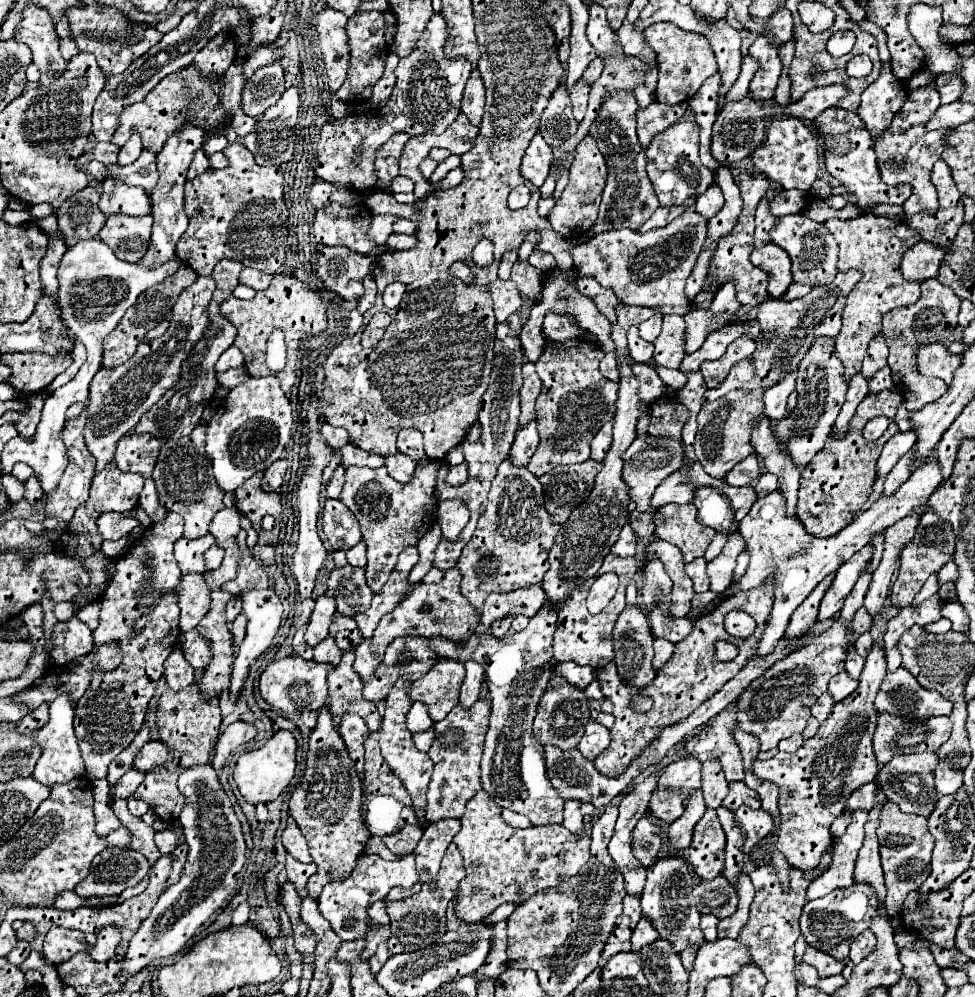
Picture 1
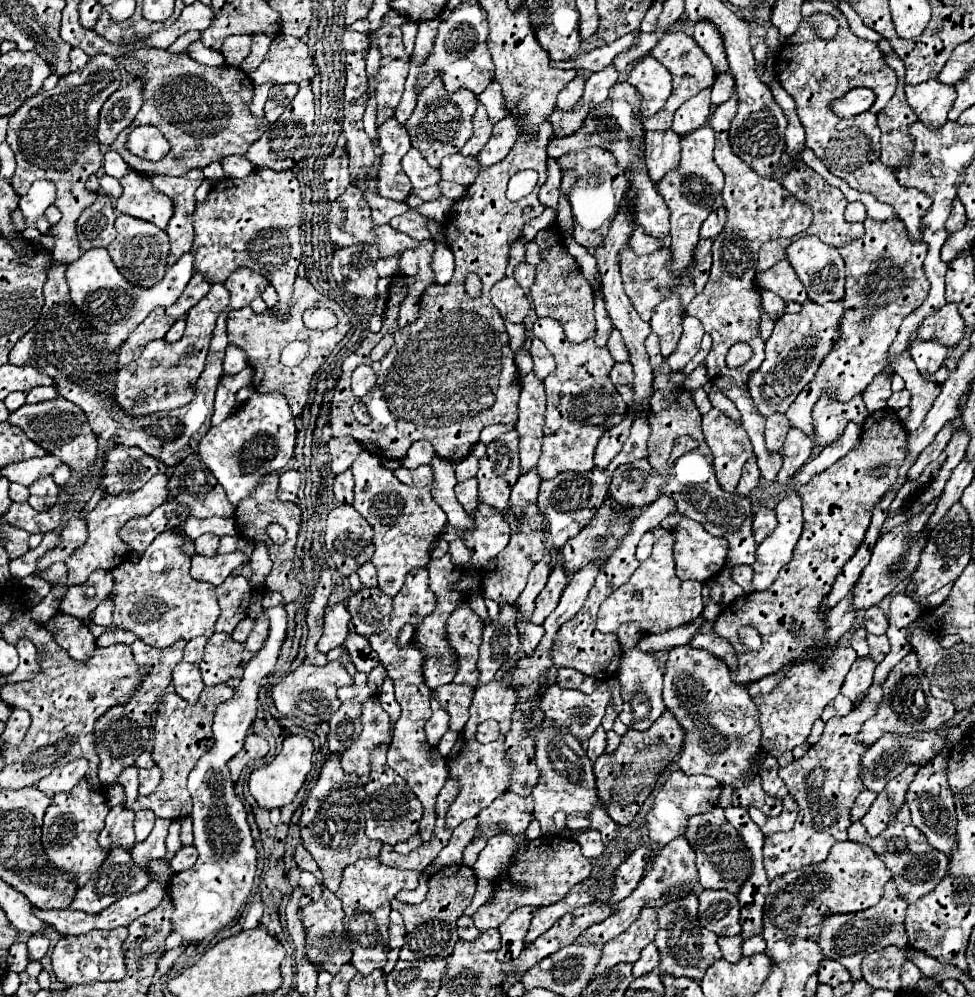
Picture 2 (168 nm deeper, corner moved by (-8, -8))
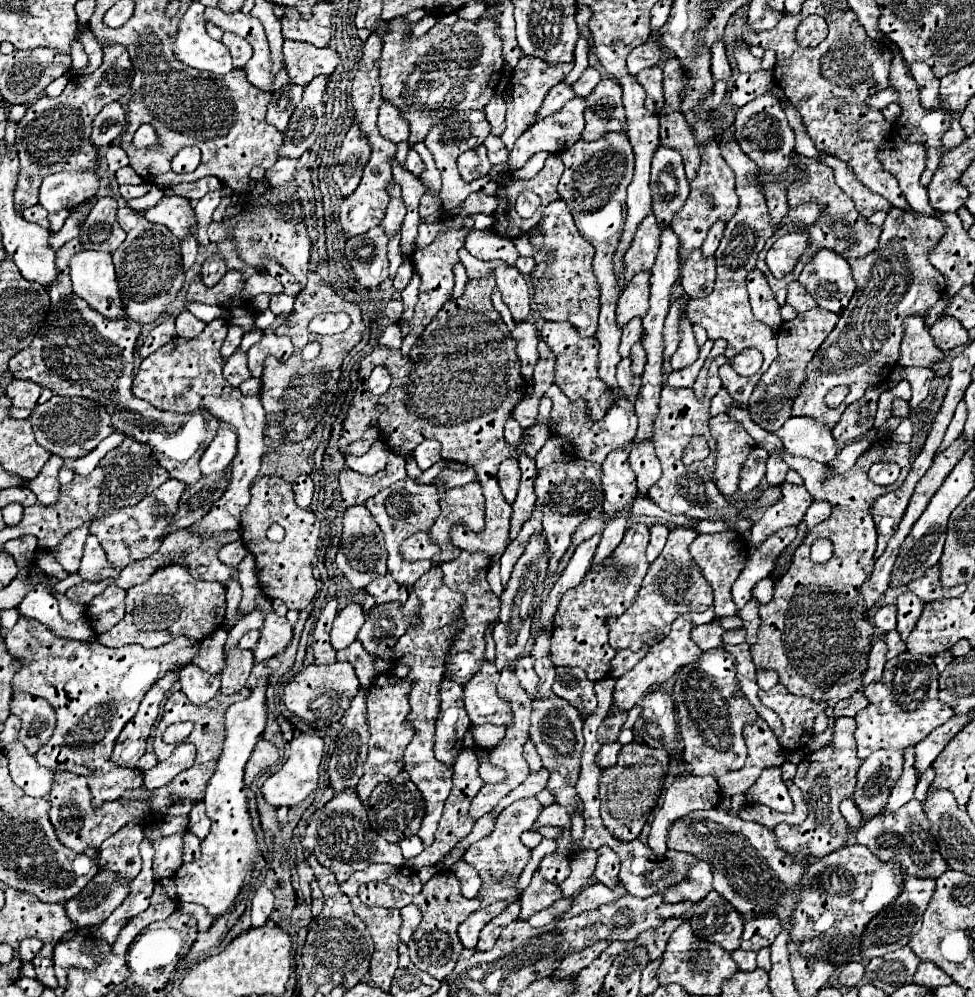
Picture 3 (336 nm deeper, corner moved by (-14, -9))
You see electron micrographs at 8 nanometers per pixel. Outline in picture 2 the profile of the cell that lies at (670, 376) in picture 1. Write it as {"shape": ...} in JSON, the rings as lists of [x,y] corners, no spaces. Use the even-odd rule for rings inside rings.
{"shape":[[[700,387],[700,389],[692,389],[690,393],[692,393],[692,399],[694,399],[694,403],[696,403],[696,407],[700,409],[702,415],[712,409],[712,405],[710,405],[710,401],[708,401],[708,395],[706,395],[706,391],[704,391],[702,387]]]}

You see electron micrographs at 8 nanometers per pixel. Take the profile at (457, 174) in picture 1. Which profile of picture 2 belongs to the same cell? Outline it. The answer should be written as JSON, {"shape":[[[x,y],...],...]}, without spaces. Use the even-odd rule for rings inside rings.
{"shape":[[[510,115],[494,125],[488,143],[476,155],[478,165],[480,165],[480,171],[492,167],[494,163],[502,161],[508,155],[508,151],[510,151],[512,143],[516,141],[516,135],[520,133],[520,129],[522,129],[522,125],[514,117],[510,117]]]}

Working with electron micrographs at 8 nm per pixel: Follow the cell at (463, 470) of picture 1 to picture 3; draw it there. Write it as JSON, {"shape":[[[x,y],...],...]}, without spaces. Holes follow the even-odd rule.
{"shape":[[[478,482],[450,488],[440,500],[442,514],[430,528],[430,540],[438,544],[440,554],[432,558],[432,564],[444,564],[456,560],[462,550],[452,544],[450,528],[456,524],[468,526],[472,532],[484,530],[484,496]]]}

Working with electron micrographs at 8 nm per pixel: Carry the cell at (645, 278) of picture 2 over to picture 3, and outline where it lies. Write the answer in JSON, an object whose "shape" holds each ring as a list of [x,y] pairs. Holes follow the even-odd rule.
{"shape":[[[650,272],[636,274],[632,282],[624,288],[618,308],[616,308],[616,322],[624,328],[632,318],[646,316],[648,308],[648,290],[650,290]]]}

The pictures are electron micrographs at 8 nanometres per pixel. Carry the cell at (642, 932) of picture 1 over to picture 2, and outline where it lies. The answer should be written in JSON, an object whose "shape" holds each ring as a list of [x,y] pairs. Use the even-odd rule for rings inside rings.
{"shape":[[[654,943],[646,945],[640,953],[640,959],[634,963],[634,977],[640,977],[644,973],[650,973],[652,969],[656,969],[660,965],[660,953],[656,949]]]}

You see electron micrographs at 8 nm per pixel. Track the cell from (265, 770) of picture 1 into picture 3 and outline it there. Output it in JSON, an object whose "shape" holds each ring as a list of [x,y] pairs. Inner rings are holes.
{"shape":[[[296,734],[294,740],[290,742],[292,756],[286,760],[286,764],[272,774],[264,786],[262,794],[264,800],[272,806],[296,806],[304,798],[310,796],[310,792],[318,786],[318,768],[322,762],[322,752],[324,752],[324,740],[320,736],[310,736],[310,734]]]}

